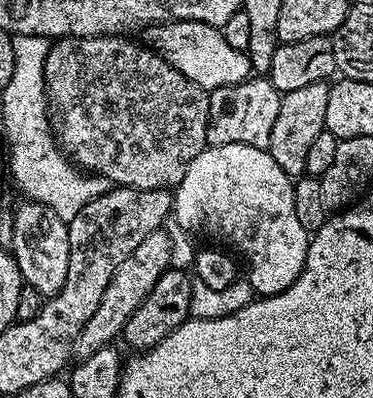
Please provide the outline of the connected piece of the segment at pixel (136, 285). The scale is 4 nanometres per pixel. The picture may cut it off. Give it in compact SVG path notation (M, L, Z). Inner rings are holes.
M158 230L147 234L147 238L143 238L143 242L139 242L139 246L135 246L135 250L131 250L131 254L127 258L123 258L123 262L119 262L119 266L115 270L115 274L111 278L111 282L107 282L107 290L103 290L103 298L96 308L95 314L91 314L91 318L87 318L87 322L81 327L81 333L75 341L75 352L78 357L84 358L99 348L112 345L113 339L120 337L125 330L127 318L131 318L131 314L135 314L135 310L139 310L139 306L147 298L147 294L151 294L151 290L161 280L164 272L170 271L173 260L173 240L165 233L165 230Z

